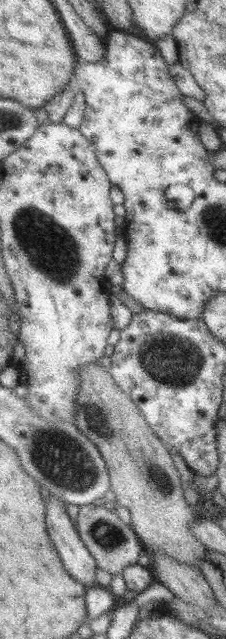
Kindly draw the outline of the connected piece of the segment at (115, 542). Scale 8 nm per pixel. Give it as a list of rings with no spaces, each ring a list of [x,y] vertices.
[[[103,505],[78,506],[76,532],[89,551],[89,555],[95,559],[96,566],[112,575],[122,574],[123,568],[135,564],[137,556],[144,552],[142,543],[137,539],[130,526],[123,524],[113,510],[105,509]]]

